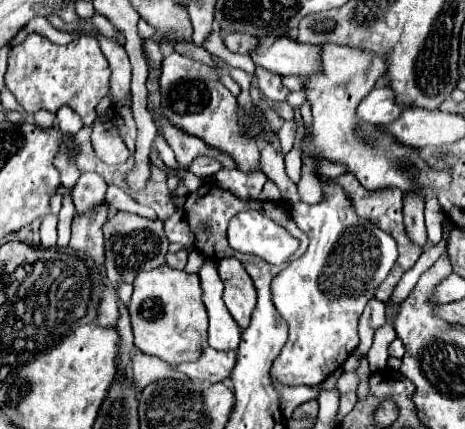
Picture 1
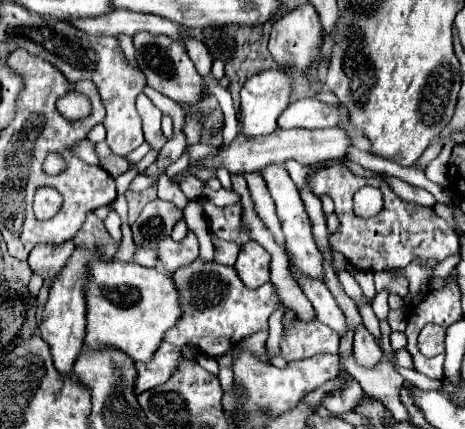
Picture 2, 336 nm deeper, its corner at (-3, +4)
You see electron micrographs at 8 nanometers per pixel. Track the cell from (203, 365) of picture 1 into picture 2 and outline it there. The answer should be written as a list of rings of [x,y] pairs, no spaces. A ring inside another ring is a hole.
[[[160,344],[160,348],[154,352],[150,362],[134,364],[136,366],[136,380],[134,380],[134,394],[142,394],[148,388],[164,384],[168,376],[172,374],[172,368],[182,360],[182,348],[176,348],[172,344]]]

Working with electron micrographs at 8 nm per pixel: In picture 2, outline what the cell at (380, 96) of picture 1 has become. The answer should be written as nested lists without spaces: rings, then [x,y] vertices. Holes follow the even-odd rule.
[[[304,98],[288,104],[288,108],[278,118],[278,128],[332,128],[340,120],[348,120],[348,110],[344,106],[328,106],[318,98]]]

